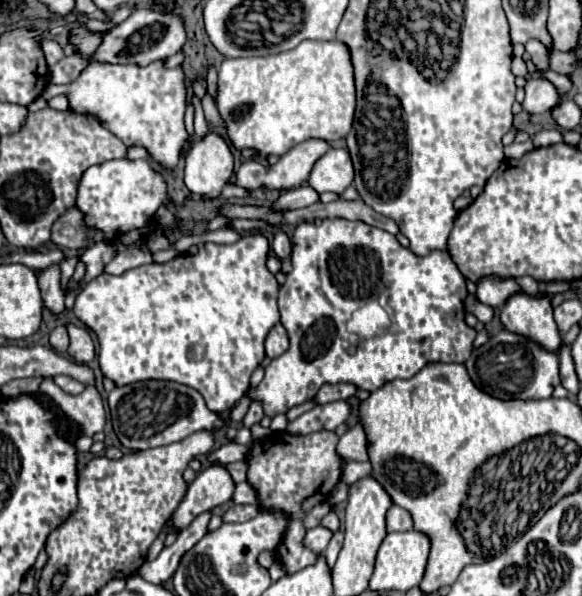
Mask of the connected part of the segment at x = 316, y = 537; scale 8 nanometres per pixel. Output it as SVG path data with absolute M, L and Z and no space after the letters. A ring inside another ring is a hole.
M317 526L313 530L307 530L307 536L305 536L305 546L317 554L321 554L325 548L327 548L327 542L331 540L333 532L323 528L323 526Z

